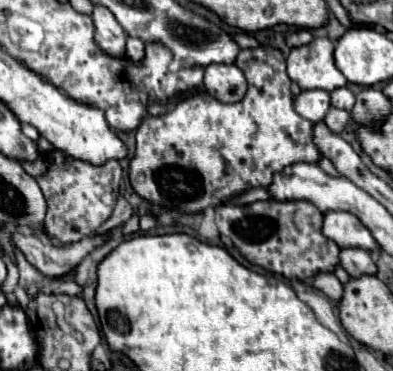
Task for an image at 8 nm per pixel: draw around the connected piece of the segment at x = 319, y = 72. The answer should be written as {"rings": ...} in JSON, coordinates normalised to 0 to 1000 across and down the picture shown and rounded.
{"rings":[[[799,102],[779,124],[743,129],[733,167],[733,205],[743,221],[758,221],[768,243],[819,237],[845,248],[880,232],[880,205],[850,173],[850,119],[840,102]]]}

